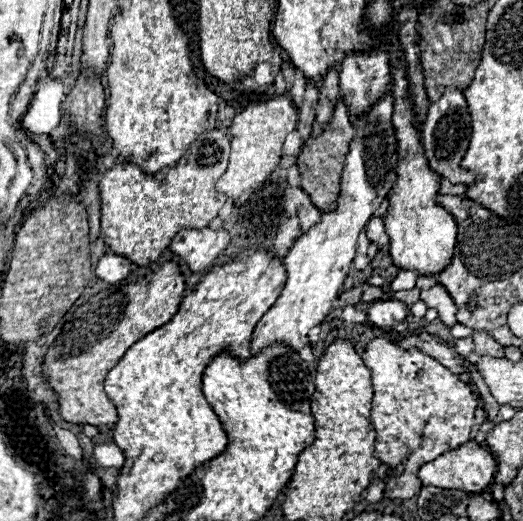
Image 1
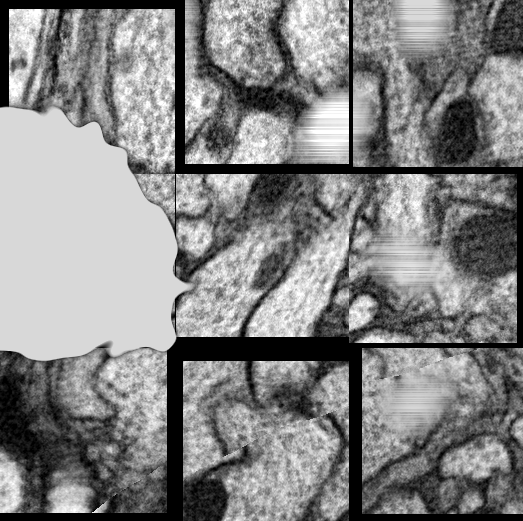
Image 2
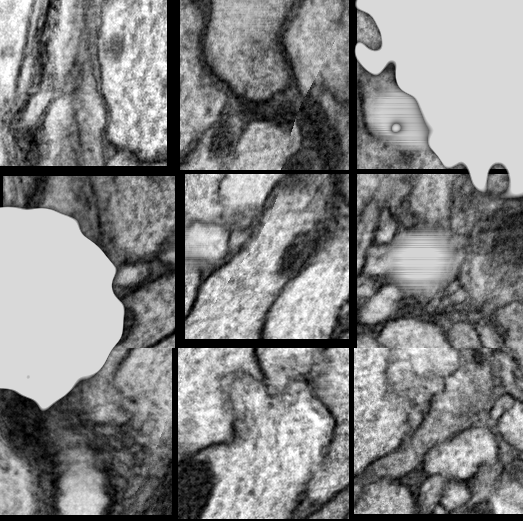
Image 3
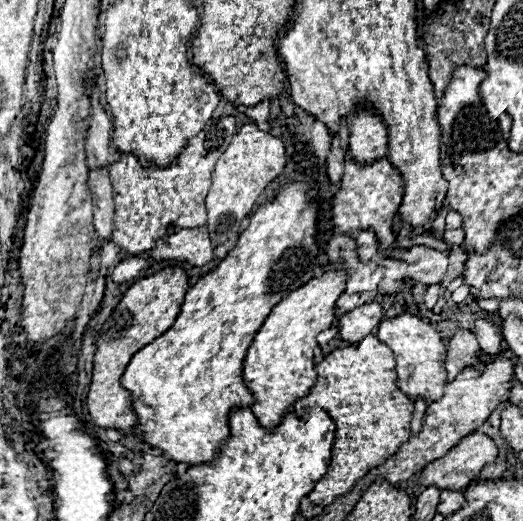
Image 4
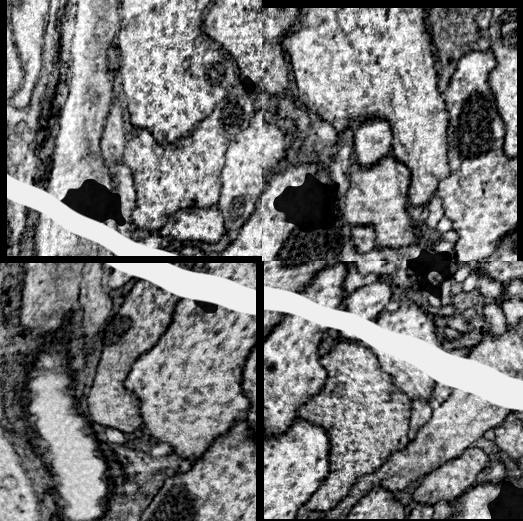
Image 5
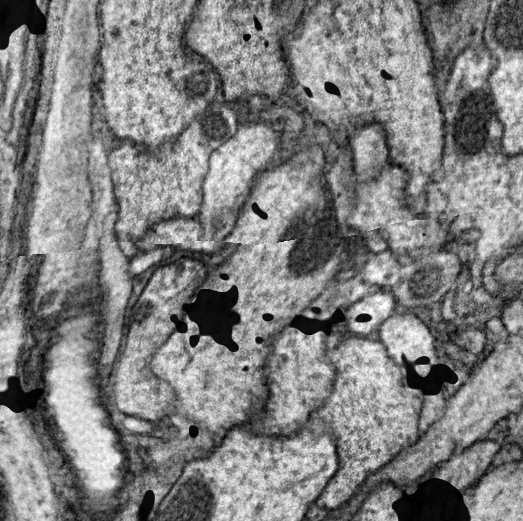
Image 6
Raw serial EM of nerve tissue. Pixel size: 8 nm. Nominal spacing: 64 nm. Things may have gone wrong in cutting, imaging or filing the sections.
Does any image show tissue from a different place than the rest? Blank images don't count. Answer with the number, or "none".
none

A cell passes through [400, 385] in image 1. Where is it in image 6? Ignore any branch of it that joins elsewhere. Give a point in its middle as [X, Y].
[409, 340]

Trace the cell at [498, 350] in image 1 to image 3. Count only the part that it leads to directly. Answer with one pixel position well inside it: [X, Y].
[513, 315]

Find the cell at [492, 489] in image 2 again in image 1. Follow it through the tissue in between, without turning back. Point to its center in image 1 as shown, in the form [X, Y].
[483, 514]

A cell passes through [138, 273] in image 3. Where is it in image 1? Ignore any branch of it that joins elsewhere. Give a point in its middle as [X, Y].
[113, 269]

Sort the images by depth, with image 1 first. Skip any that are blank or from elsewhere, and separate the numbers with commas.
1, 2, 3, 4, 5, 6

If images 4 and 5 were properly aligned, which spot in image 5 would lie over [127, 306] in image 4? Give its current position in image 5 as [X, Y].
[123, 311]

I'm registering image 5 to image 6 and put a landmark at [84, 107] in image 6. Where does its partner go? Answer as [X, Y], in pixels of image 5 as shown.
[104, 92]

